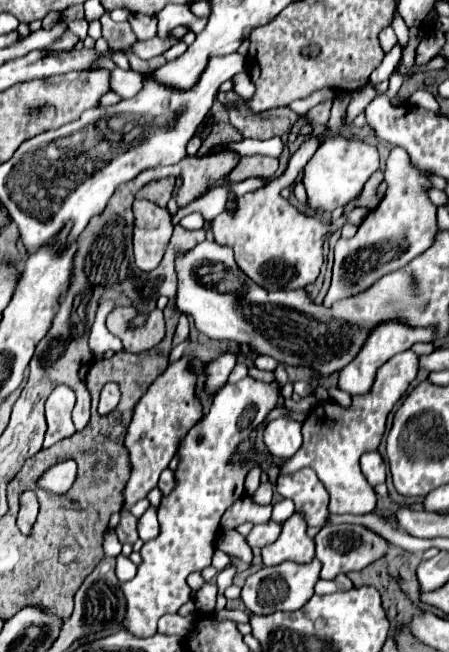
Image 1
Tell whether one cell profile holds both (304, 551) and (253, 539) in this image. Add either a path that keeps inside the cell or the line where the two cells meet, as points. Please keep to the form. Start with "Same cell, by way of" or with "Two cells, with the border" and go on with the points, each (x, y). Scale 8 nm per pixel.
Two cells, with the border (262, 549), (264, 547), (267, 547), (268, 545), (272, 545), (272, 543), (275, 543), (278, 540), (278, 537), (282, 532), (281, 524)

